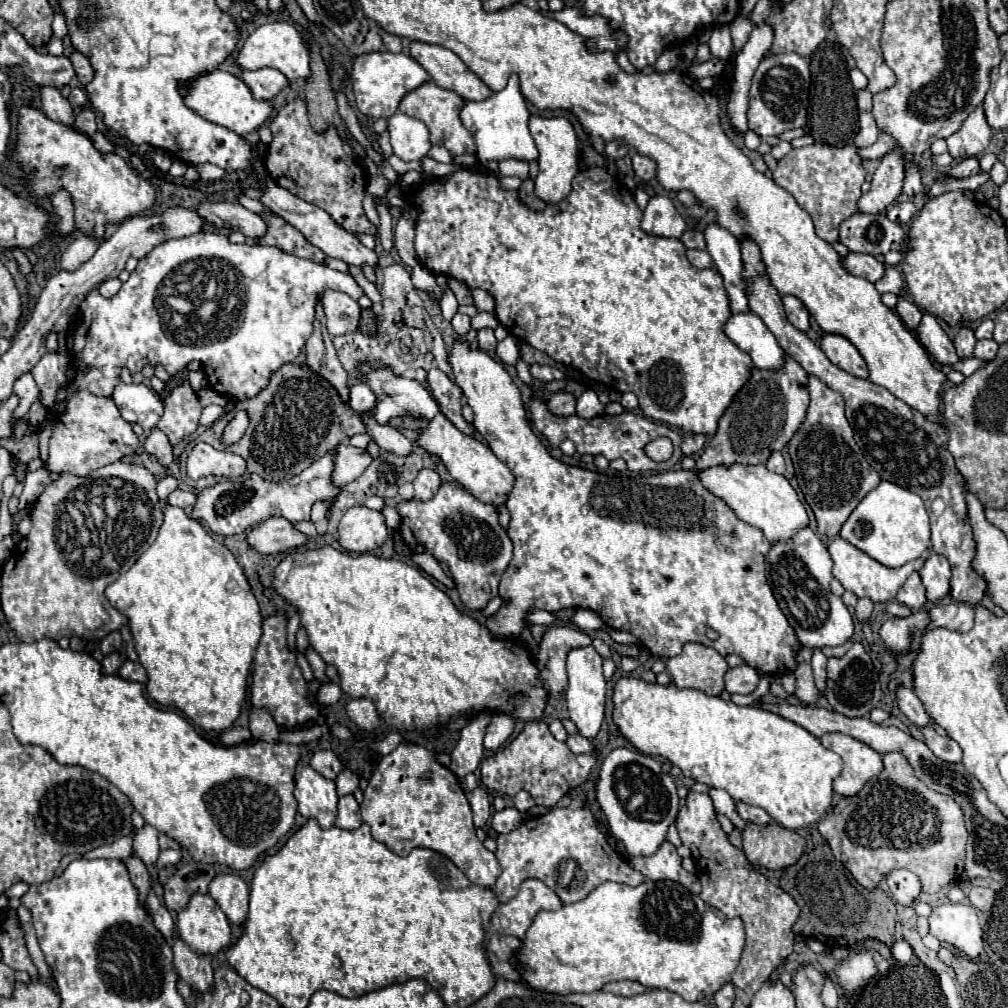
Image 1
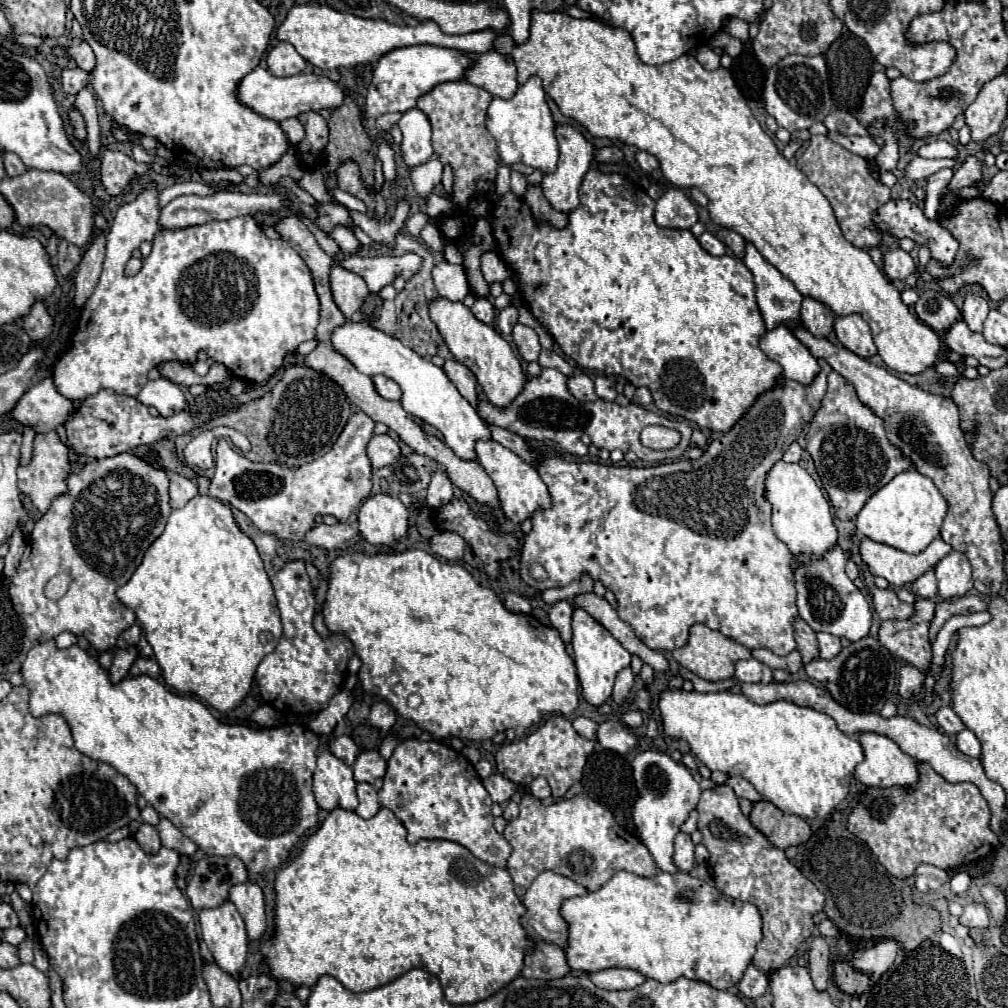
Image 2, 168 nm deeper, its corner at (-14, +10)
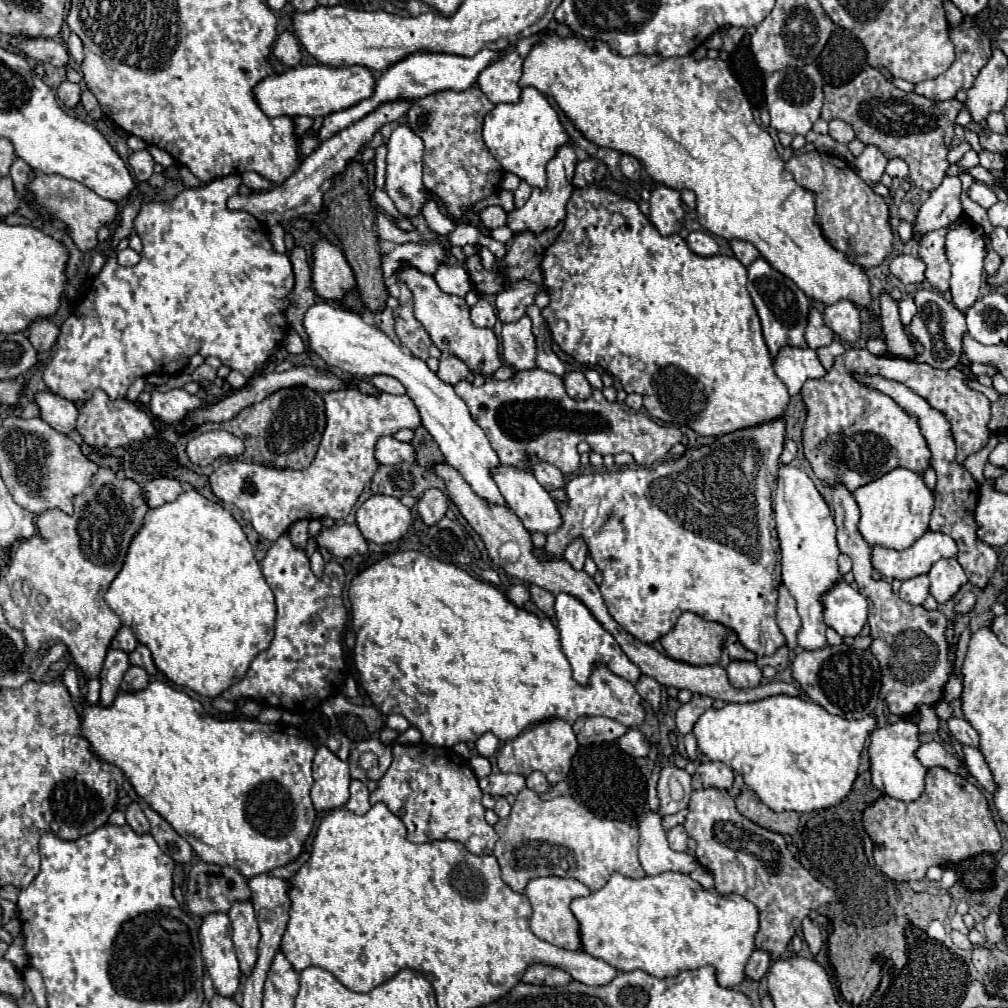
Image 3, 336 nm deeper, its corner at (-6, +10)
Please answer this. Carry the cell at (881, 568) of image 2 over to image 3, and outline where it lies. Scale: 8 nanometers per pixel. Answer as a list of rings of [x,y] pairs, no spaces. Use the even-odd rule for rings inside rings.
[[[927,531],[905,551],[893,551],[881,545],[871,547],[873,567],[885,579],[911,579],[927,573],[941,557],[955,557],[957,545],[949,535]]]

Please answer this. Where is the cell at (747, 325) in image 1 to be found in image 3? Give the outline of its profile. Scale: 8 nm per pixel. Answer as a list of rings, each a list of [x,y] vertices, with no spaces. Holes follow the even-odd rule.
[[[781,347],[773,359],[773,367],[777,377],[783,379],[783,383],[787,385],[791,397],[801,391],[807,379],[819,379],[825,375],[825,369],[819,363],[817,353],[809,347]]]

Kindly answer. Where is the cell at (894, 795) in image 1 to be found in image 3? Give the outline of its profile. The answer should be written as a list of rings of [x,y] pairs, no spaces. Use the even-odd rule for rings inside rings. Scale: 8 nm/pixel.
[[[939,767],[927,771],[925,791],[919,799],[905,803],[879,797],[863,811],[861,823],[873,841],[877,867],[893,881],[923,879],[931,865],[947,865],[979,853],[1001,851],[1001,837],[983,793],[967,779]]]

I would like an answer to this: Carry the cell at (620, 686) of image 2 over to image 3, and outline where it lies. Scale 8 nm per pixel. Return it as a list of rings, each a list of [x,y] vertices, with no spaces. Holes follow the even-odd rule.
[[[399,551],[399,553],[387,555],[381,561],[369,565],[365,571],[361,571],[359,575],[353,577],[351,587],[349,587],[349,601],[351,601],[351,615],[353,615],[351,629],[355,631],[355,665],[359,671],[361,687],[367,691],[369,699],[373,701],[375,707],[379,707],[379,711],[383,711],[385,715],[399,713],[413,727],[417,727],[423,735],[423,743],[427,743],[427,745],[453,747],[455,743],[477,741],[487,731],[497,735],[501,741],[507,741],[507,739],[515,739],[529,725],[533,725],[541,719],[549,719],[549,717],[559,717],[567,723],[575,723],[581,715],[603,715],[603,717],[609,717],[609,719],[623,723],[625,727],[633,727],[633,725],[643,723],[645,711],[641,707],[641,697],[637,695],[631,681],[617,677],[607,667],[599,665],[599,667],[595,667],[595,671],[591,675],[591,683],[587,687],[575,683],[571,677],[571,665],[561,651],[559,631],[549,617],[539,619],[537,615],[515,607],[505,597],[505,593],[499,591],[495,585],[473,579],[467,571],[463,571],[461,567],[457,567],[453,563],[443,563],[435,557],[427,557],[425,553],[419,553],[419,551]]]

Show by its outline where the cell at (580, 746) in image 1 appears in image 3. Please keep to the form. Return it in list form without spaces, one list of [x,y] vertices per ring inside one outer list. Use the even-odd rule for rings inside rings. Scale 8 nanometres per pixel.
[[[629,729],[623,737],[619,737],[617,745],[619,745],[619,749],[623,749],[631,757],[647,757],[647,753],[649,753],[647,737],[635,729]]]

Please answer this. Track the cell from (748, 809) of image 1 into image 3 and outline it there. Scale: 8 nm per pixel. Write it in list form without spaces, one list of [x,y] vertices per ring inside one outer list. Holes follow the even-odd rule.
[[[717,761],[701,763],[693,777],[693,789],[707,789],[707,787],[729,791],[733,787],[733,769]]]

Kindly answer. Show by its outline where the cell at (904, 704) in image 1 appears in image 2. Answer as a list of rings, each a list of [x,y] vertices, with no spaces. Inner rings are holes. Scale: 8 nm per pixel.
[[[941,707],[935,717],[937,717],[937,723],[945,729],[945,733],[955,733],[957,735],[959,731],[965,729],[965,725],[959,719],[959,715],[953,709],[949,709],[949,707]]]

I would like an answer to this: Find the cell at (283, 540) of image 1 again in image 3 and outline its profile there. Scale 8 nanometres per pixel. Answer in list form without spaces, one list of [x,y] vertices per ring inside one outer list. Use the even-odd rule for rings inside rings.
[[[335,525],[331,529],[321,529],[315,537],[317,547],[327,549],[335,557],[351,557],[363,555],[367,551],[367,541],[363,539],[357,525]]]

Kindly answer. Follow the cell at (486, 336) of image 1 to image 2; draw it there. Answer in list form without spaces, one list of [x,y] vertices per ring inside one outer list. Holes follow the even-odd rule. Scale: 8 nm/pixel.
[[[515,305],[505,307],[503,311],[499,311],[499,317],[497,317],[497,329],[499,329],[503,335],[511,335],[513,325],[517,323],[517,317],[519,317],[519,311],[517,311]]]

